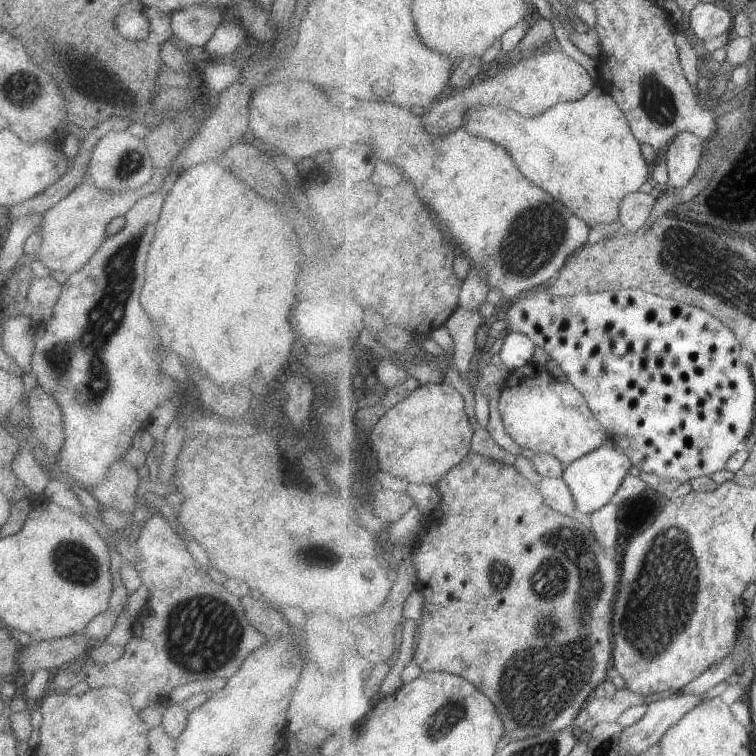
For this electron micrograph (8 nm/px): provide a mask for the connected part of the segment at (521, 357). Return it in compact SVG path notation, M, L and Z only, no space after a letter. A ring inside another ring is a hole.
M517 331L509 333L499 351L502 364L511 371L512 375L515 375L515 371L531 363L535 346L533 339L525 333Z

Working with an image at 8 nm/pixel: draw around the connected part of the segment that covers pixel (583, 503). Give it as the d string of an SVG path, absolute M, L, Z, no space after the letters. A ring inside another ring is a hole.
M609 438L597 450L578 458L566 467L563 478L571 487L580 517L588 518L589 514L602 509L607 502L611 502L611 498L615 496L625 477L628 476L631 464L629 455L612 438Z

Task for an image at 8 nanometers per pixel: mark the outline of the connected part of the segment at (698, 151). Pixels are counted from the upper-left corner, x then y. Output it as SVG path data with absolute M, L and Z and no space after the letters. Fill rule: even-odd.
M690 132L679 134L667 148L670 189L686 187L699 170L699 160L704 154L705 140Z

